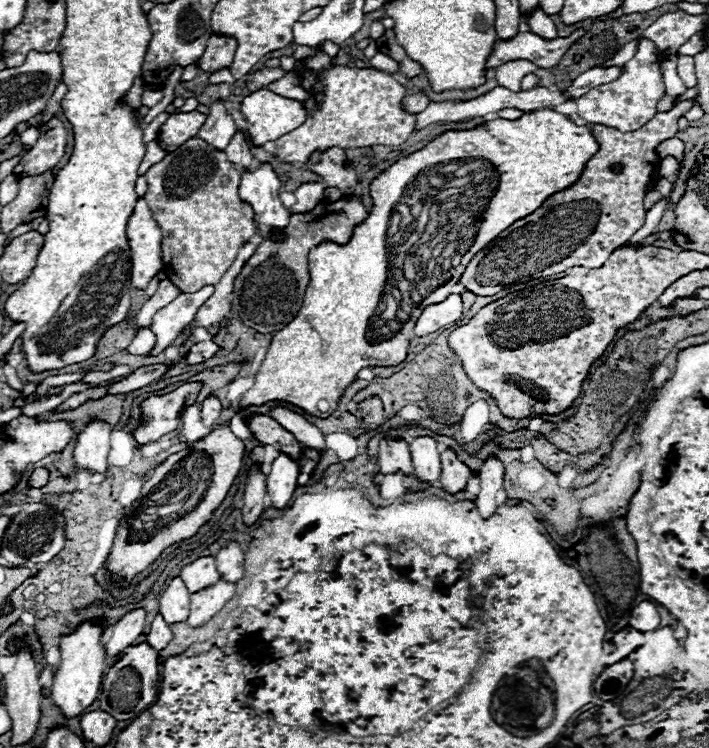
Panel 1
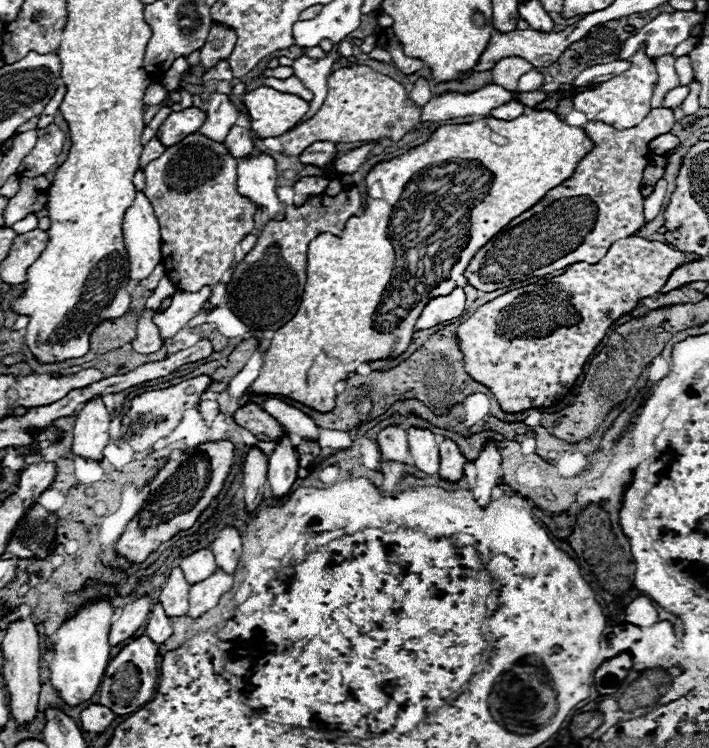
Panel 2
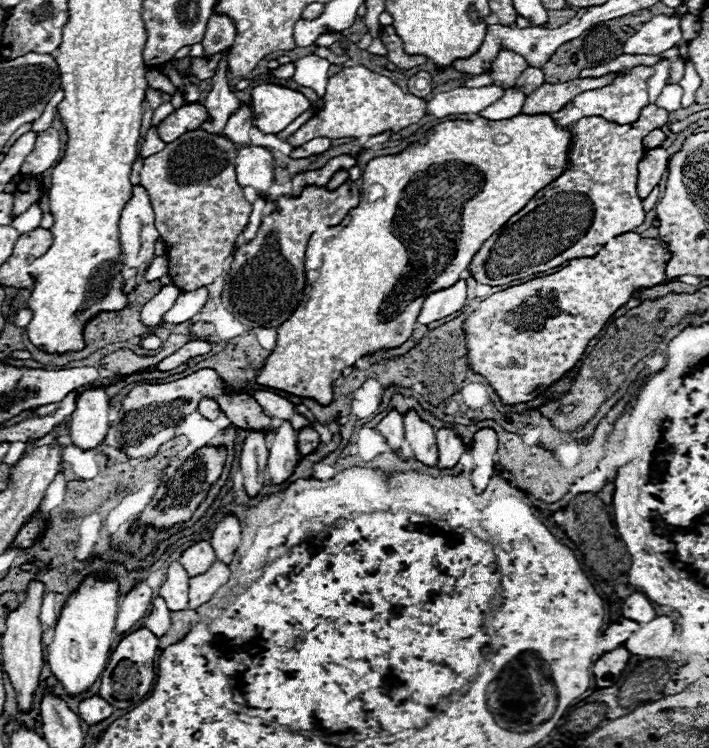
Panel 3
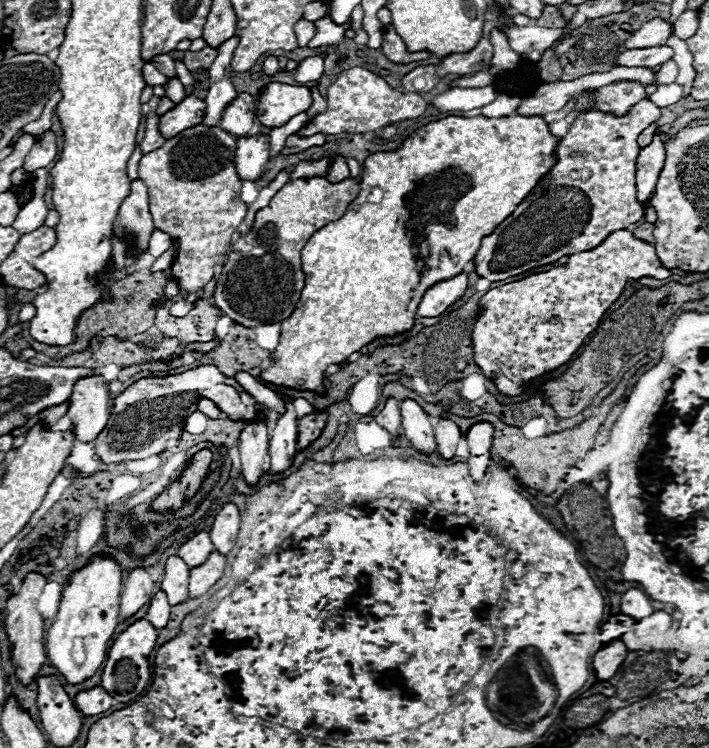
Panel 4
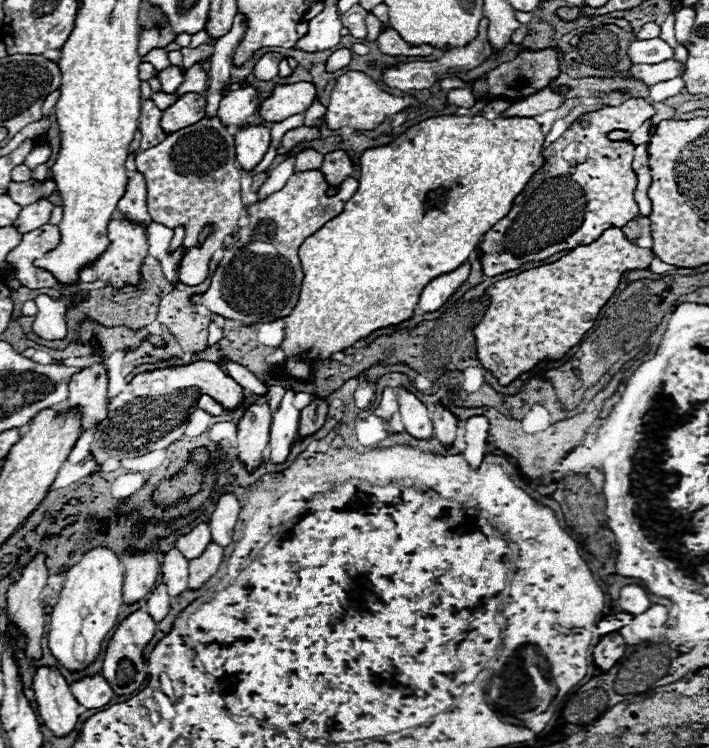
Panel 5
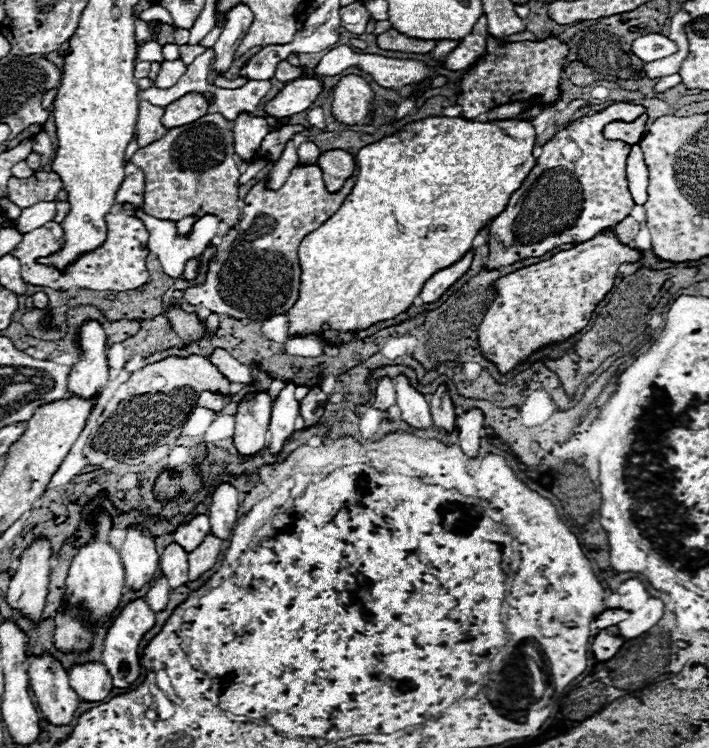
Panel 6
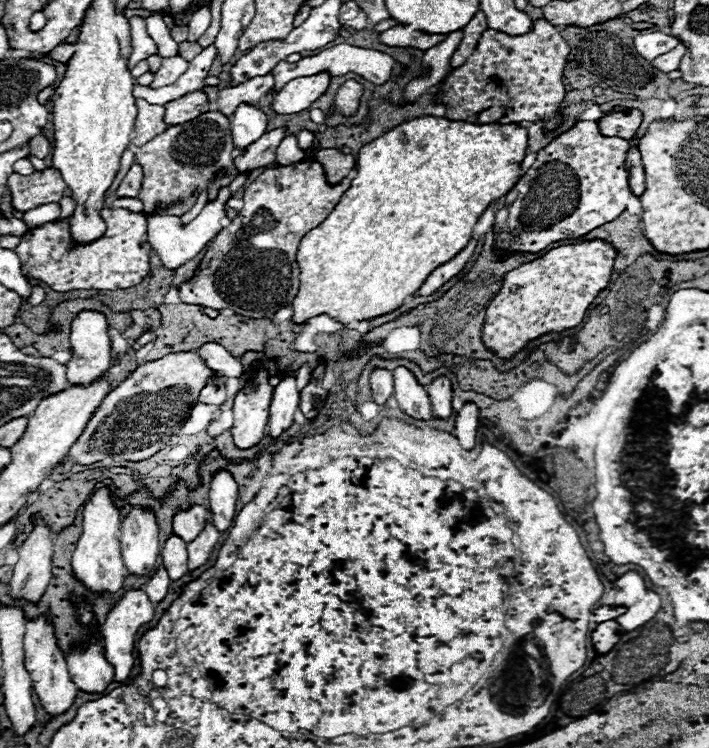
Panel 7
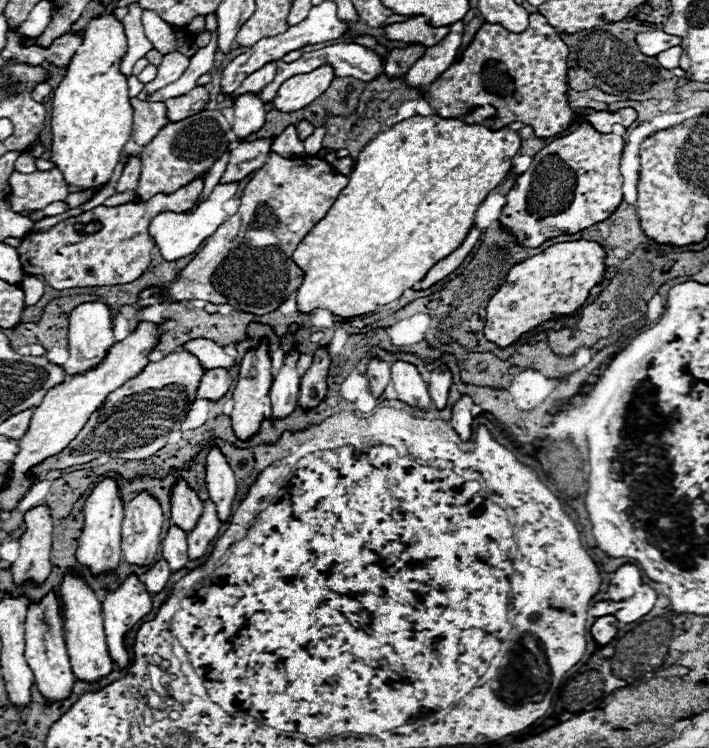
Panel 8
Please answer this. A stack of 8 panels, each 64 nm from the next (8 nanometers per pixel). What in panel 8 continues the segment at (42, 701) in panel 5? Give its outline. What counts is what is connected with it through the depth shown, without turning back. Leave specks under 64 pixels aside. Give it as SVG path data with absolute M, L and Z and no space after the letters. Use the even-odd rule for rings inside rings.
M50 590L40 602L28 606L26 614L26 660L34 672L38 690L48 698L66 698L72 690L74 676L70 670L68 648L64 642L64 618L56 594Z

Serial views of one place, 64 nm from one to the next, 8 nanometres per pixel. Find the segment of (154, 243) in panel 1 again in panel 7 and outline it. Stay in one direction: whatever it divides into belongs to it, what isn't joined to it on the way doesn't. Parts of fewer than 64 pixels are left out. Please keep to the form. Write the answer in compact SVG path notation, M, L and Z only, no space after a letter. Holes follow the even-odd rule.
M132 164L132 168L122 178L122 182L118 186L118 192L114 196L116 198L122 198L122 196L138 196L140 186L142 186L142 168L140 168L140 164Z

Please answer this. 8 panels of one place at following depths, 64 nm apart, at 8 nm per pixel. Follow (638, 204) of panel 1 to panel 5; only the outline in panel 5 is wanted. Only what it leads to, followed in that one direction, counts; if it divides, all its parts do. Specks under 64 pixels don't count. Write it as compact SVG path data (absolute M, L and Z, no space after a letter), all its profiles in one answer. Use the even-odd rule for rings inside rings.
M638 98L638 100L626 100L620 106L606 106L596 112L588 112L580 116L556 142L544 148L544 168L540 168L532 180L526 184L524 192L516 196L516 202L512 204L508 216L504 216L500 222L496 222L486 234L484 244L480 246L482 252L482 270L486 276L496 276L506 270L520 268L526 262L546 260L548 256L572 250L582 244L590 244L598 240L598 236L606 228L622 228L628 220L634 220L638 214L638 204L634 200L634 188L636 188L636 176L632 172L632 156L634 146L632 142L612 142L606 138L606 134L614 128L622 130L636 130L644 120L652 118L654 108Z

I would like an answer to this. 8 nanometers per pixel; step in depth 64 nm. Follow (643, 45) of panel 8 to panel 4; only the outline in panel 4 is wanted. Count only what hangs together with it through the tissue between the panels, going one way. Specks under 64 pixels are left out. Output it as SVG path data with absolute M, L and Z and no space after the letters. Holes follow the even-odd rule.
M652 46L652 48L632 48L618 56L620 66L658 66L674 56L670 46Z

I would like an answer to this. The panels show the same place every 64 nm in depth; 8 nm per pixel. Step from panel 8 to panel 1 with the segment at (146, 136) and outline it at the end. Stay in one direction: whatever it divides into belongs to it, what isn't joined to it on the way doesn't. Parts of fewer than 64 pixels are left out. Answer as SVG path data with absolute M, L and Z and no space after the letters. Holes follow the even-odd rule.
M152 140L152 142L148 142L146 144L146 154L144 154L144 160L142 160L142 164L140 164L140 168L138 168L138 172L140 174L144 174L152 164L156 164L156 162L160 162L162 158L164 158L164 150L160 148L160 144L158 144L158 140Z

